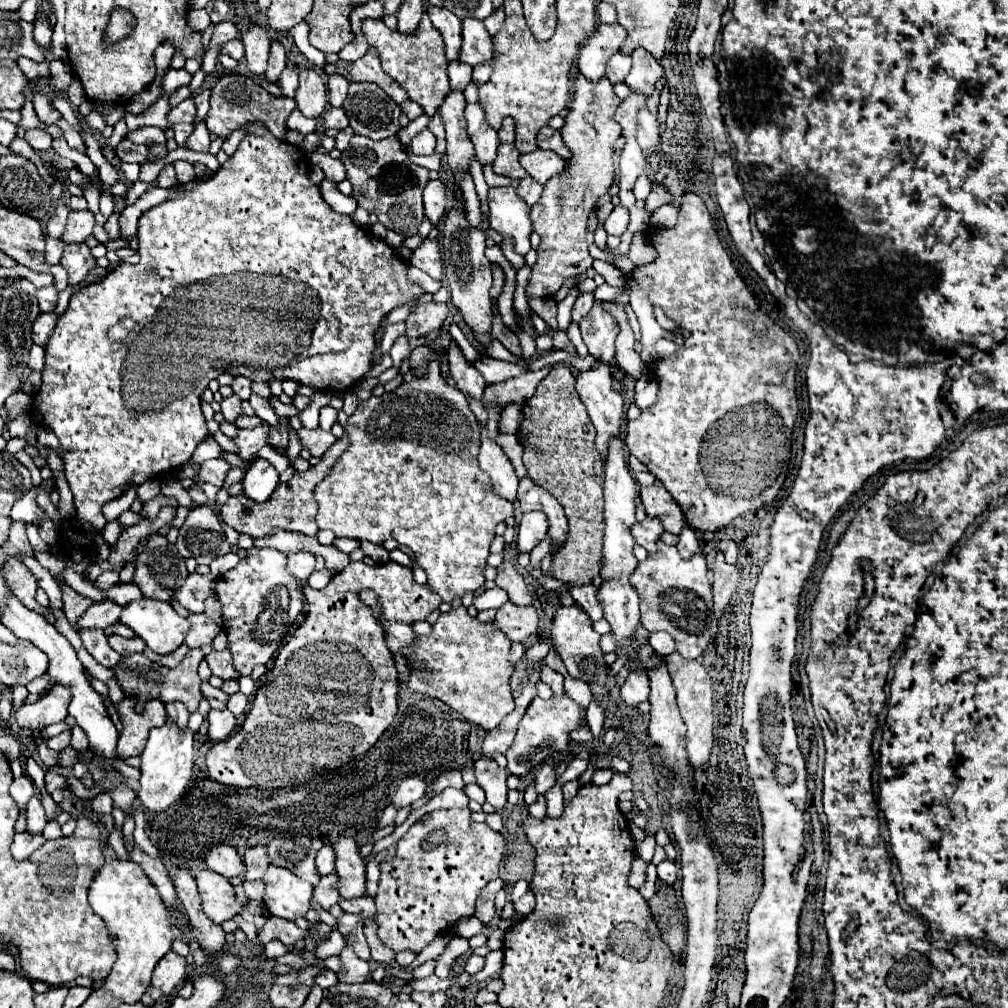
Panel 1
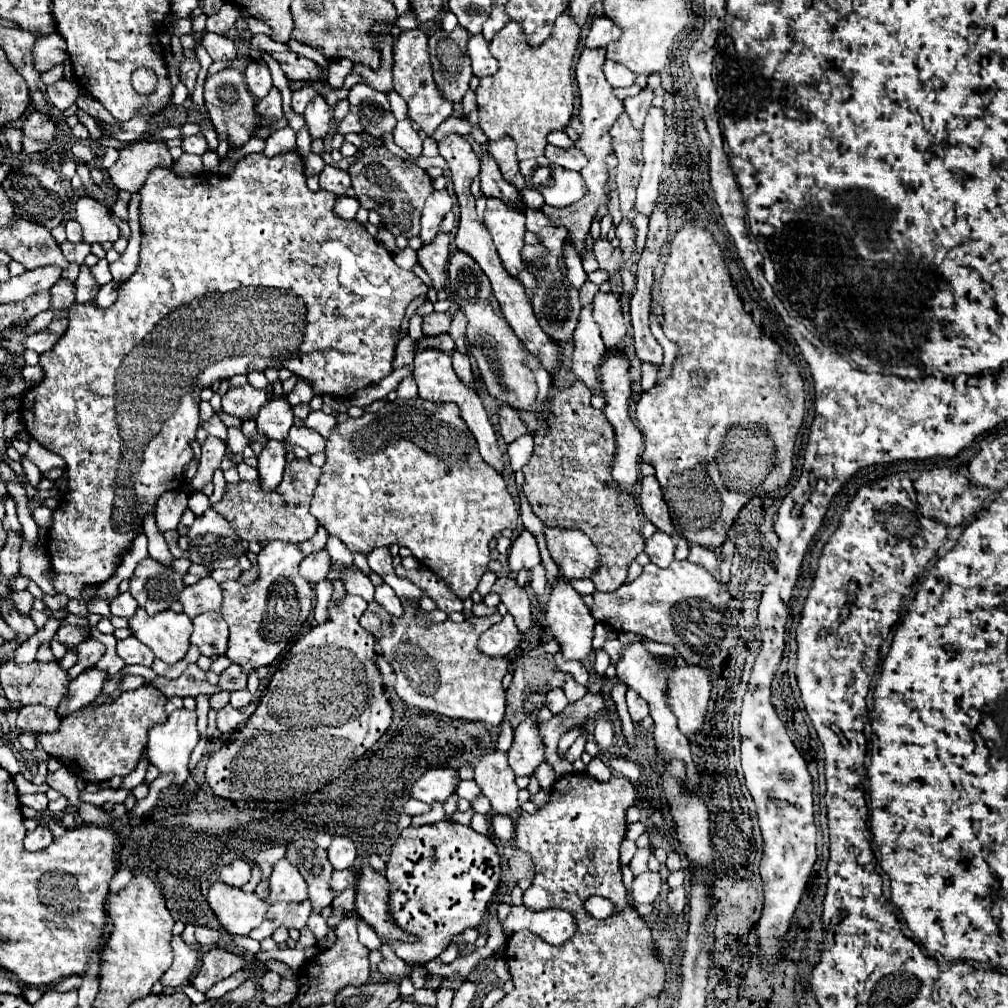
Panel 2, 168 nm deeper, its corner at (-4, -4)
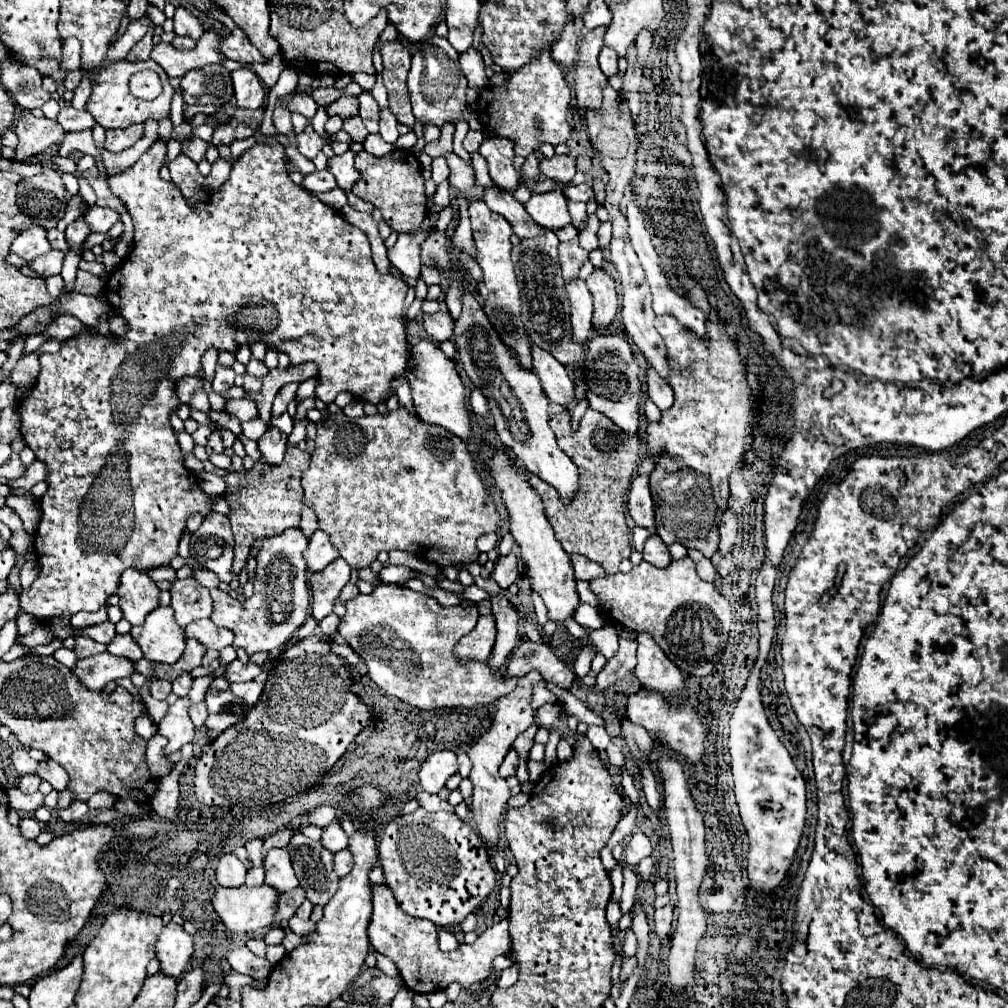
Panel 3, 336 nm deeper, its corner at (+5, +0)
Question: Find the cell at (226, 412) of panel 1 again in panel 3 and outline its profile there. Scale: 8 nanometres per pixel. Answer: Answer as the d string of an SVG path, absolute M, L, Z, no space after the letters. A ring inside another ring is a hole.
M219 367L215 371L215 379L213 379L213 391L219 393L221 397L227 395L227 391L233 387L235 381L235 371L231 367Z

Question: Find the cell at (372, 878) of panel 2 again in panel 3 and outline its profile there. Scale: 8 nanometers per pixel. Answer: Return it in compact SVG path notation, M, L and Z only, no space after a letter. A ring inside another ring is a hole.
M371 885L371 895L373 895L373 915L367 927L369 941L377 953L393 959L405 985L415 993L431 993L437 989L445 989L453 981L457 981L461 987L469 987L473 983L485 981L493 971L491 967L493 959L497 955L509 953L511 949L511 941L507 933L507 923L509 923L507 917L487 927L473 945L463 943L459 945L459 949L455 949L455 953L443 953L437 947L437 927L431 921L413 919L405 915L399 909L387 885Z

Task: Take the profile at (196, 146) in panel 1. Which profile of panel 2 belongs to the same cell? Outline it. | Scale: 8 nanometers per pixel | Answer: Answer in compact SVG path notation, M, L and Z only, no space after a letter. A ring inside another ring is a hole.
M206 151L206 153L202 155L202 161L204 161L204 169L206 169L206 171L210 171L210 173L218 173L218 165L220 165L220 157L218 157L218 153L214 153L214 151Z

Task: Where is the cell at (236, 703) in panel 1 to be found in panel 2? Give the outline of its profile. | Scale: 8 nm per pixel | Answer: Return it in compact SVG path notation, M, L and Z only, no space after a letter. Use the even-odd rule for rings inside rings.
M232 691L232 697L230 697L230 705L232 705L232 707L242 709L242 707L248 705L250 701L252 701L250 691Z

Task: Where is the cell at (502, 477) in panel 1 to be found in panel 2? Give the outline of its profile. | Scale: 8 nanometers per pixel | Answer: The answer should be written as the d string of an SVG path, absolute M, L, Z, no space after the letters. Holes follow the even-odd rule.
M422 349L422 351L418 351L416 359L414 359L414 379L416 379L416 385L418 385L418 397L428 399L428 401L436 401L436 403L454 403L454 405L458 405L460 417L464 419L464 423L468 425L468 429L472 431L472 435L478 441L480 455L496 471L502 471L502 467L504 467L502 451L498 447L498 437L492 429L492 423L488 421L488 415L482 407L482 399L478 397L478 393L474 389L470 389L468 385L464 385L458 379L458 375L452 367L452 357L444 351L440 351L440 349Z

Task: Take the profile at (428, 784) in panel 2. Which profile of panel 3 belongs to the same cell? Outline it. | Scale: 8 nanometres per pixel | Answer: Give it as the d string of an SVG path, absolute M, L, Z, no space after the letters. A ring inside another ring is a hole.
M439 751L427 757L419 769L419 785L427 793L439 793L445 781L457 773L457 757L453 751Z

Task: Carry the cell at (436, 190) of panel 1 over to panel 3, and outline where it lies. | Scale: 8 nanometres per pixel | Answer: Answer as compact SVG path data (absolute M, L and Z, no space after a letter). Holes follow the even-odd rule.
M421 231L421 233L407 233L399 235L397 243L393 249L389 249L389 261L405 275L411 279L419 279L419 269L421 269L421 257L419 249L421 243L427 239L431 231Z

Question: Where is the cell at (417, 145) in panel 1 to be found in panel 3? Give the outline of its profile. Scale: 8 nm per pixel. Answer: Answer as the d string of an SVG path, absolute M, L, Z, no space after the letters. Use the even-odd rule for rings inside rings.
M383 109L383 111L381 111L381 119L379 119L379 135L381 135L383 141L387 141L387 143L395 143L397 137L399 137L399 131L397 131L397 119L395 119L395 115L393 115L389 109Z

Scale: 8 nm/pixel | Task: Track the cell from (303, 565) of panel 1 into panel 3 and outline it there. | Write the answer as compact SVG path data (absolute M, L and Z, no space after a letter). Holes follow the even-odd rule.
M317 529L311 535L309 545L307 545L305 553L303 553L303 559L305 559L307 567L309 567L309 571L313 571L313 573L323 571L337 557L339 557L339 551L329 543L327 535L321 529Z

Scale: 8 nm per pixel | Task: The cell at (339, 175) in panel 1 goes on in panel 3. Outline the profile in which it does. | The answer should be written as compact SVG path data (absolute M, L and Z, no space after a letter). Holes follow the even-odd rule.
M323 169L323 171L313 171L311 175L307 175L303 181L303 187L313 193L321 193L321 191L335 189L337 183L335 183L335 177Z

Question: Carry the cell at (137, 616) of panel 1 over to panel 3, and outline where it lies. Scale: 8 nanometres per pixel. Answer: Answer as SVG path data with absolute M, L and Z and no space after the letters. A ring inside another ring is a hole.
M157 607L143 625L131 627L131 635L145 659L153 663L175 663L185 649L183 629L175 623L171 607Z

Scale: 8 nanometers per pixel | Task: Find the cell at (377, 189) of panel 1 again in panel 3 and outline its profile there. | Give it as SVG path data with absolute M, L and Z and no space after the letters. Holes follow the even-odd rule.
M395 149L383 157L375 157L367 151L361 151L355 155L355 169L359 171L361 177L351 191L357 197L373 203L383 213L383 221L395 233L409 233L419 229L427 211L425 211L425 187L421 177L421 165L413 151Z

